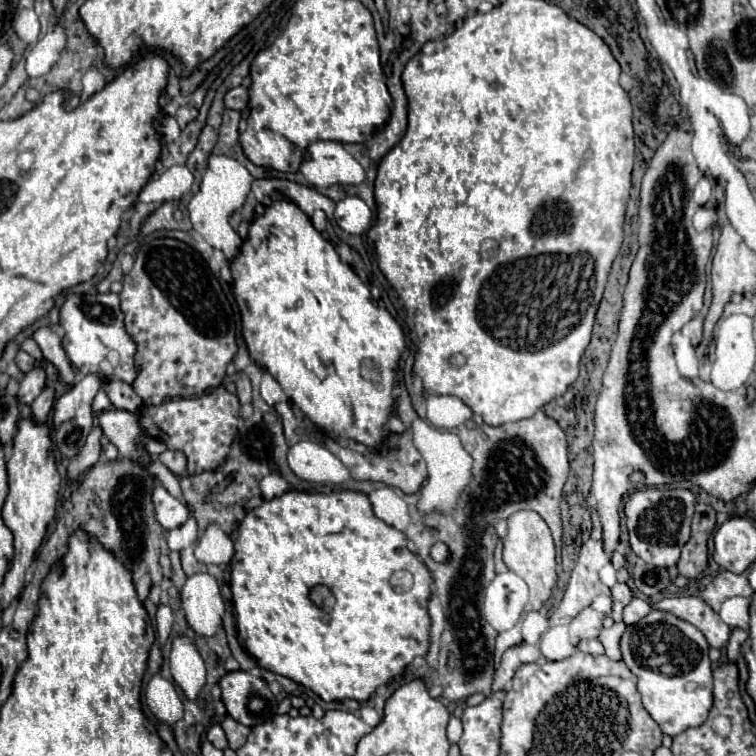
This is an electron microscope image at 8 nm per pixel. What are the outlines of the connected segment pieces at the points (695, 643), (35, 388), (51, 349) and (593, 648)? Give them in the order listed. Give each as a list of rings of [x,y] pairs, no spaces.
[[[650,611],[644,619],[638,623],[626,627],[622,641],[622,659],[628,665],[628,669],[638,677],[638,691],[642,695],[642,705],[650,713],[650,717],[660,725],[664,735],[676,737],[682,731],[690,727],[700,727],[712,709],[714,695],[712,695],[712,665],[708,659],[708,643],[706,637],[688,621],[678,619],[672,613],[666,611]]]
[[[34,367],[20,381],[20,391],[18,391],[16,397],[22,403],[28,403],[30,405],[40,395],[40,391],[44,389],[44,385],[46,385],[46,373],[44,373],[44,369],[42,367]]]
[[[40,327],[40,329],[34,331],[32,337],[38,343],[38,347],[42,349],[42,355],[58,367],[62,379],[66,383],[74,383],[74,371],[72,371],[72,367],[68,363],[68,357],[64,353],[62,345],[60,345],[60,335],[50,327]]]
[[[590,639],[590,641],[580,641],[578,643],[578,649],[584,651],[584,653],[590,653],[590,655],[600,655],[604,653],[604,647],[598,639]]]

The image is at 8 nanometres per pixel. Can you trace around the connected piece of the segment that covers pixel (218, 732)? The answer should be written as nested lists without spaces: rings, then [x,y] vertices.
[[[212,725],[206,735],[208,735],[208,741],[210,741],[214,747],[218,747],[218,749],[226,749],[226,747],[228,747],[226,735],[224,735],[224,731],[222,731],[220,725]]]

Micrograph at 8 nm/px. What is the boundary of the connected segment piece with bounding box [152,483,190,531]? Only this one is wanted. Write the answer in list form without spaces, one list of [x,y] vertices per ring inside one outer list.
[[[156,483],[156,487],[154,487],[152,503],[154,503],[154,511],[156,511],[158,523],[164,529],[168,529],[168,531],[180,527],[190,517],[188,505],[180,503],[178,499],[174,499],[160,483]]]

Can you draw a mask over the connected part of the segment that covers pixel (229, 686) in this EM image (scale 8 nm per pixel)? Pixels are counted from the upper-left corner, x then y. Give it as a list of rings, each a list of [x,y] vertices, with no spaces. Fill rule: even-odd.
[[[232,671],[220,679],[222,701],[232,719],[246,727],[256,727],[272,721],[278,709],[278,699],[268,685],[246,671]]]

